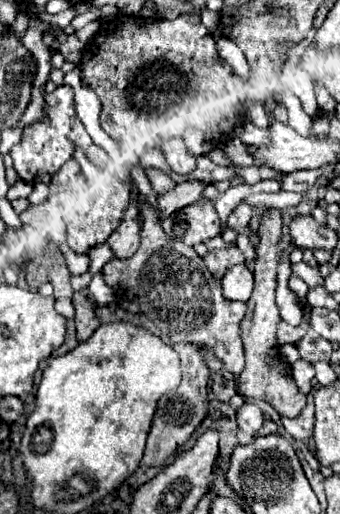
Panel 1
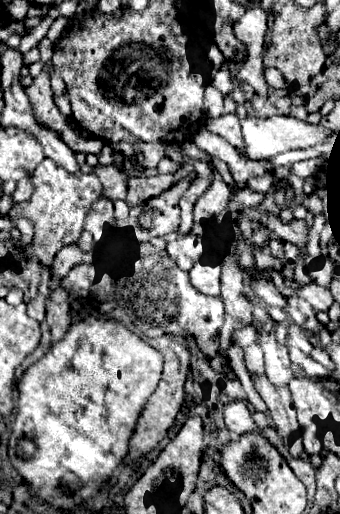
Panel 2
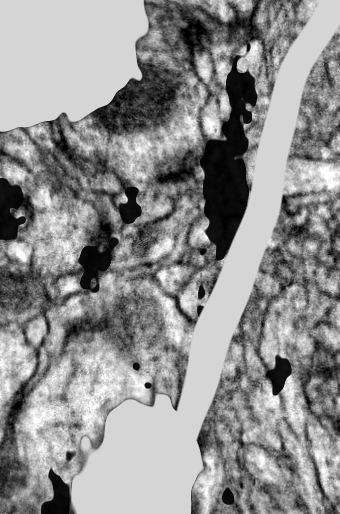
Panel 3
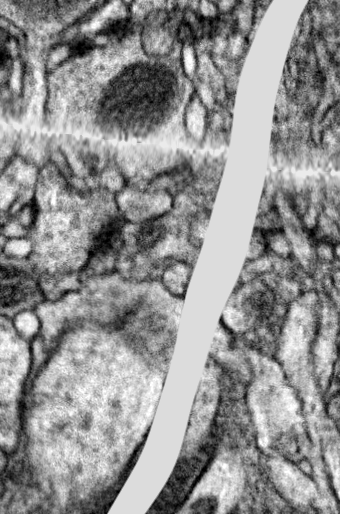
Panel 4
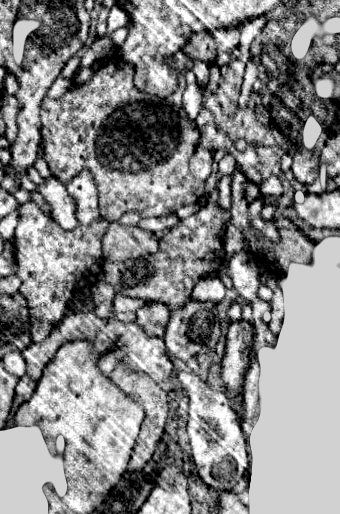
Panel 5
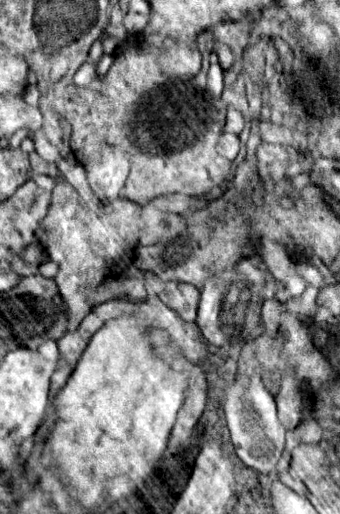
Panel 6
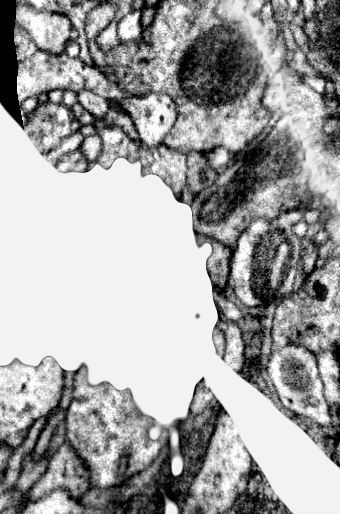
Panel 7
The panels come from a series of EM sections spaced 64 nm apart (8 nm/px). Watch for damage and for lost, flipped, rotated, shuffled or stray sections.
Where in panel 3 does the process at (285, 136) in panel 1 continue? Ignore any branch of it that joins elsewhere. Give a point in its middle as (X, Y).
(295, 175)

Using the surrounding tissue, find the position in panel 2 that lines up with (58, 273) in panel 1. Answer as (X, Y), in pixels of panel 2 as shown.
(26, 281)

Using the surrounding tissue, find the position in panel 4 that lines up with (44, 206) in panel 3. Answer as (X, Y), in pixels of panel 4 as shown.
(49, 206)

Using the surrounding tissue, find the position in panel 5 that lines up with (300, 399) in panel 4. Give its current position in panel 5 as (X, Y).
(238, 427)

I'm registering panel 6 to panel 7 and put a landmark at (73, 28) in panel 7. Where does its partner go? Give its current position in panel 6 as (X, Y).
(32, 74)

